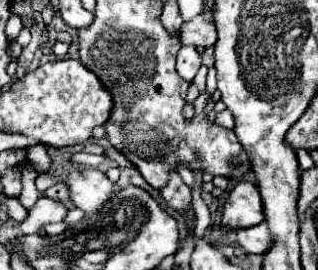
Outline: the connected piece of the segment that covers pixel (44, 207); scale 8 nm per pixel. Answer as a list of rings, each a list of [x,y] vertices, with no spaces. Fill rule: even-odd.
[[[42,197],[34,209],[28,211],[28,219],[20,225],[22,233],[36,233],[44,223],[56,223],[56,221],[64,221],[64,217],[68,215],[68,209],[64,203]]]

